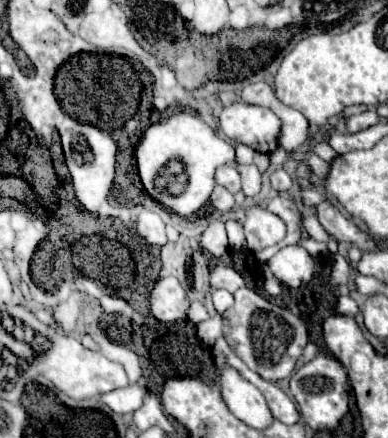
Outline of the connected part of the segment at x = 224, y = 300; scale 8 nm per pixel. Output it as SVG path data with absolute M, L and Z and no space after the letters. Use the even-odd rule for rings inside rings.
M215 290L213 292L213 306L219 314L223 314L225 310L229 310L233 306L233 294L229 294L227 290Z

